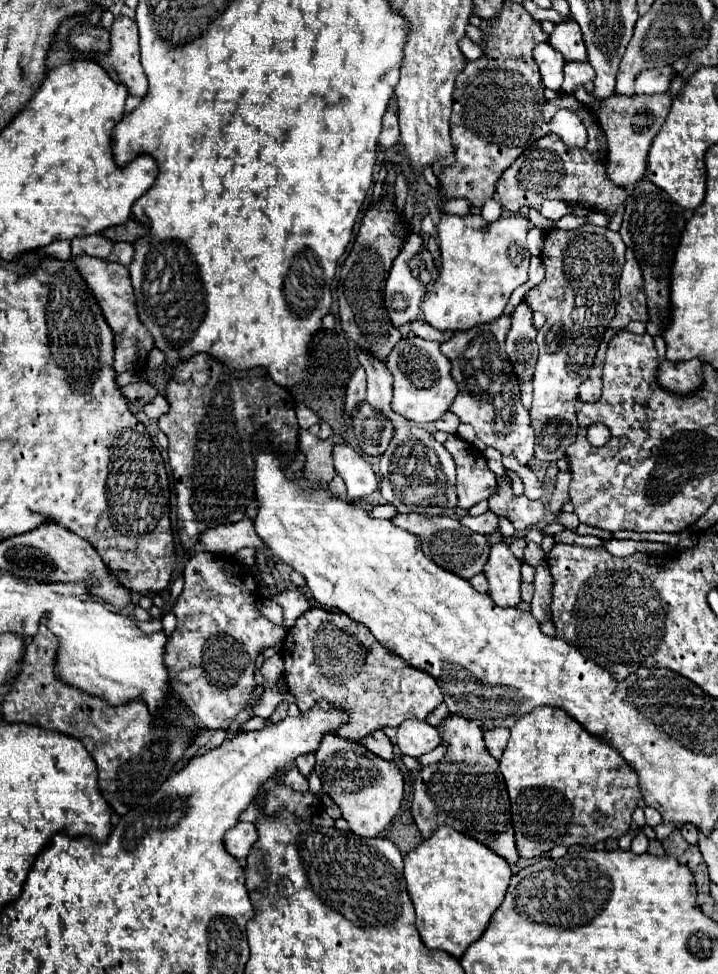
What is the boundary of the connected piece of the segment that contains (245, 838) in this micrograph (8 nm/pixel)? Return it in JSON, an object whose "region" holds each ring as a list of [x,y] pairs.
{"region":[[[238,822],[226,836],[226,846],[232,856],[244,858],[258,838],[258,828],[254,822]]]}

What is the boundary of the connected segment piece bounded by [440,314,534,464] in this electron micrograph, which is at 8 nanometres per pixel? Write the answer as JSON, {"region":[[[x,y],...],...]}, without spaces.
{"region":[[[502,314],[488,324],[454,332],[448,342],[440,344],[440,350],[452,362],[452,376],[458,384],[458,396],[450,410],[460,422],[472,424],[486,446],[496,448],[504,456],[514,456],[520,464],[528,464],[534,458],[534,430],[528,410],[520,402],[520,386],[504,350],[508,330],[510,314]]]}

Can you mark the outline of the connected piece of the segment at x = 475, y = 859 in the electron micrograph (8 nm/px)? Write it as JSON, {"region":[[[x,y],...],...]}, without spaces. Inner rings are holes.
{"region":[[[440,826],[416,850],[404,856],[404,878],[416,908],[416,928],[432,950],[444,950],[460,958],[488,926],[490,916],[504,900],[512,870],[504,858],[492,854],[480,842]]]}

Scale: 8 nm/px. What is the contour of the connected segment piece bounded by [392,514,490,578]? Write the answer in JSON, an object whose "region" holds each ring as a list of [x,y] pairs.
{"region":[[[398,514],[392,522],[400,528],[420,536],[424,554],[430,556],[438,566],[442,566],[462,578],[472,578],[474,574],[480,574],[484,570],[484,564],[488,562],[490,544],[486,540],[486,536],[472,532],[466,526],[460,526],[460,522],[454,518],[424,516],[424,514]]]}

